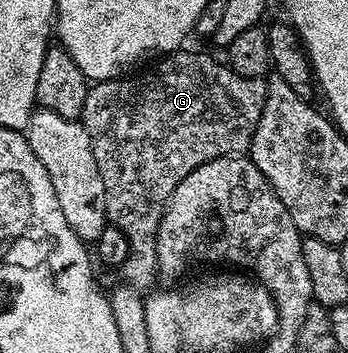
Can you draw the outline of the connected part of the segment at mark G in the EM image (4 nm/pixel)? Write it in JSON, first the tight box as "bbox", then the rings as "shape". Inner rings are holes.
{"bbox":[82,49,268,292],"shape":[[[185,49],[183,52],[173,53],[171,56],[161,57],[164,59],[161,60],[160,67],[158,67],[157,70],[150,71],[149,74],[140,74],[137,78],[131,78],[132,76],[111,78],[105,82],[89,85],[82,115],[84,127],[92,141],[94,160],[98,164],[98,172],[102,176],[104,196],[110,203],[111,225],[117,226],[126,236],[126,240],[130,240],[130,256],[126,260],[126,264],[122,267],[122,274],[124,274],[123,281],[127,283],[127,285],[133,286],[135,290],[141,292],[151,291],[154,286],[152,281],[157,281],[158,278],[158,271],[156,269],[156,265],[158,264],[158,252],[156,251],[158,228],[164,215],[164,207],[167,206],[170,196],[174,192],[174,188],[178,188],[181,180],[186,176],[190,176],[190,172],[194,172],[194,168],[198,168],[210,160],[229,156],[247,155],[252,149],[252,137],[256,131],[256,125],[258,124],[260,113],[266,100],[266,88],[268,84],[264,78],[238,76],[238,72],[234,72],[223,61],[215,62],[208,54],[195,54],[194,51],[187,50],[188,49]]]}

